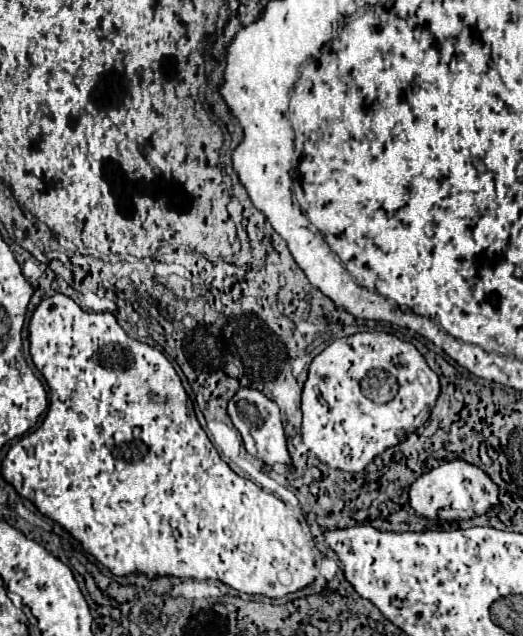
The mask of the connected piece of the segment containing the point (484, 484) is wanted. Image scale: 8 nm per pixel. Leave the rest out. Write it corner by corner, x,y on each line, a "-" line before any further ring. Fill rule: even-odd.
461,459
446,461
438,468
422,474
412,486
410,486
410,506
418,516
424,516
428,520
436,520
438,510
470,510
476,514
486,514
494,506
500,506
498,494
500,488
490,480
490,476
474,464
468,464

